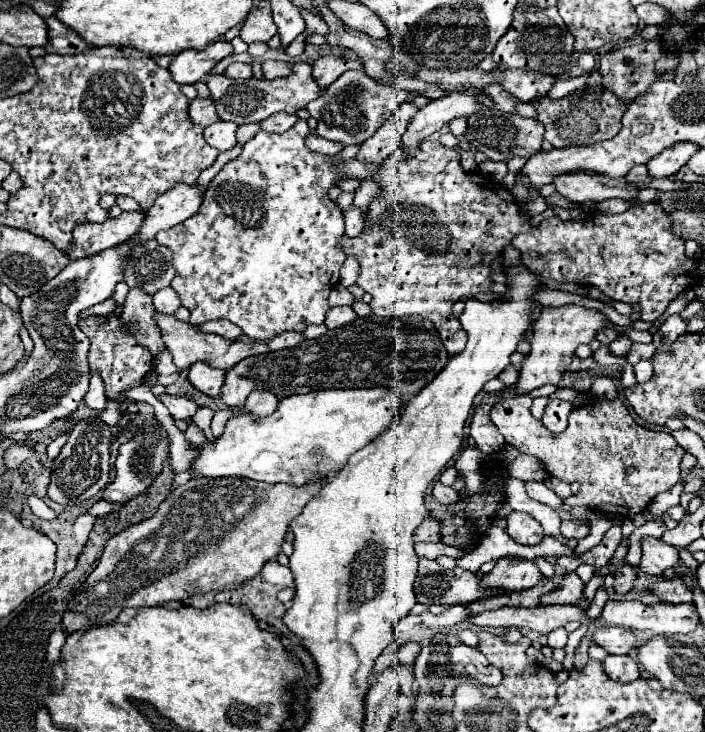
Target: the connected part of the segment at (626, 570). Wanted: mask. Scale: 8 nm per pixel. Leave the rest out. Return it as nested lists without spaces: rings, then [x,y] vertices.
[[[623,565],[623,567],[619,567],[619,569],[615,571],[615,583],[613,583],[615,593],[619,593],[619,595],[629,593],[631,587],[633,587],[633,581],[635,581],[635,579],[637,579],[637,575],[635,575],[635,567],[631,567],[631,565]]]

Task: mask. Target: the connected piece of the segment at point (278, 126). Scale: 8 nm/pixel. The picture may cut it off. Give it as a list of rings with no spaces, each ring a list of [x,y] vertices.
[[[277,113],[269,119],[265,119],[263,123],[259,123],[261,131],[267,131],[267,133],[283,133],[287,131],[299,117],[297,115],[287,115],[287,113]]]

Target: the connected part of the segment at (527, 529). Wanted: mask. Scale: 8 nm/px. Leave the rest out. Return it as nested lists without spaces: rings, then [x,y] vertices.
[[[519,511],[509,513],[507,533],[515,543],[521,543],[521,545],[537,545],[545,537],[543,527],[531,515],[519,513]]]

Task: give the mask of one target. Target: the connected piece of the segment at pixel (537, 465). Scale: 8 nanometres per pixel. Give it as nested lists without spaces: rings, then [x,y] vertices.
[[[519,455],[511,465],[509,465],[509,475],[521,481],[543,481],[545,471],[541,469],[541,461],[529,455]]]

